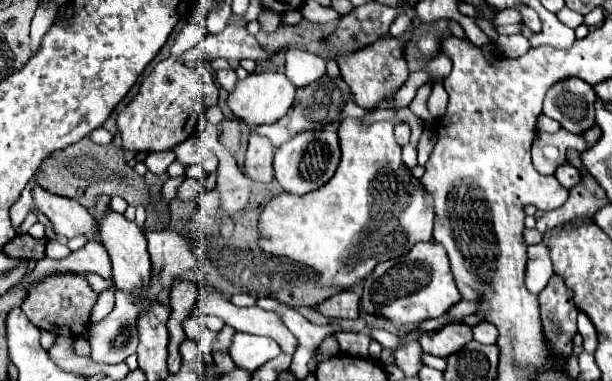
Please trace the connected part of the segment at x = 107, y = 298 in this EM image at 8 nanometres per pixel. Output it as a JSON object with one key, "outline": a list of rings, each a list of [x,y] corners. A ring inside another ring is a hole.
{"outline":[[[111,285],[111,287],[107,287],[105,291],[99,293],[97,303],[95,303],[93,311],[91,311],[91,323],[97,323],[105,315],[109,315],[109,311],[113,309],[113,293],[115,293],[115,285]]]}

